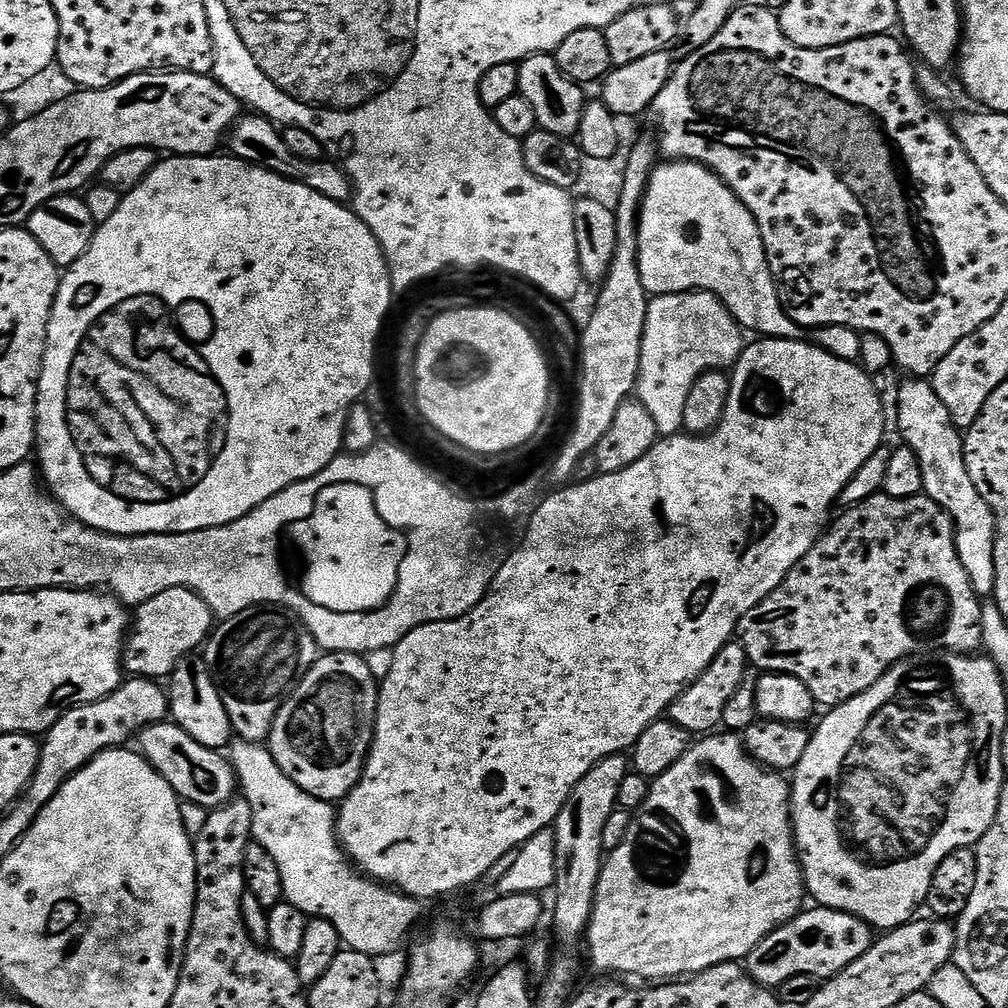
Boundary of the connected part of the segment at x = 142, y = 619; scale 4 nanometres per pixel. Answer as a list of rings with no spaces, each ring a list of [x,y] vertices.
[[[189,588],[162,590],[162,594],[154,594],[154,598],[135,609],[128,638],[124,642],[124,667],[136,678],[171,677],[172,671],[178,667],[181,660],[193,655],[197,651],[196,647],[199,644],[201,647],[213,631],[214,617],[210,606],[197,592],[191,592]]]

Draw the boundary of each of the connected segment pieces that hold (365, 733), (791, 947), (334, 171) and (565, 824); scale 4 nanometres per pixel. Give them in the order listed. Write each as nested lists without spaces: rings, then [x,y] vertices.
[[[330,652],[321,655],[316,663],[312,665],[312,669],[305,676],[299,677],[298,683],[293,687],[287,700],[281,704],[276,720],[272,724],[272,732],[266,741],[267,747],[272,750],[274,762],[278,762],[278,766],[288,775],[291,780],[298,786],[302,786],[302,790],[306,790],[306,794],[310,794],[319,800],[329,802],[343,801],[345,796],[350,794],[350,790],[354,790],[354,786],[360,781],[360,775],[364,773],[364,763],[368,761],[368,751],[372,748],[372,735],[376,729],[376,711],[378,710],[378,698],[380,697],[380,685],[378,676],[372,673],[372,668],[367,664],[363,655],[355,652]]]
[[[810,908],[800,911],[793,920],[771,932],[746,957],[748,974],[756,983],[776,990],[782,982],[786,982],[786,978],[794,978],[798,974],[810,974],[821,982],[831,980],[846,970],[850,962],[862,958],[862,954],[866,954],[868,947],[874,943],[873,929],[865,920],[833,908]]]
[[[241,115],[226,137],[226,148],[231,155],[236,156],[239,160],[268,168],[271,172],[277,172],[279,176],[285,176],[287,180],[310,186],[310,190],[318,190],[318,194],[322,194],[334,202],[348,204],[352,199],[354,191],[352,181],[335,160],[331,158],[318,160],[298,158],[290,150],[290,146],[286,146],[281,129],[266,116]]]
[[[627,755],[602,758],[574,786],[570,798],[562,806],[554,825],[556,833],[556,882],[552,904],[550,900],[550,920],[556,923],[556,936],[572,948],[585,939],[588,923],[594,910],[594,898],[600,872],[604,868],[606,853],[602,846],[602,834],[610,814],[618,810],[618,786],[630,771]]]

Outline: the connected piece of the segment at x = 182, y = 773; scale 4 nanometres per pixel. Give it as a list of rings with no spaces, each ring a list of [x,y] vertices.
[[[165,722],[142,729],[138,733],[138,751],[170,782],[181,801],[189,800],[211,810],[221,808],[237,795],[238,781],[231,759],[223,751],[194,742],[177,724]]]

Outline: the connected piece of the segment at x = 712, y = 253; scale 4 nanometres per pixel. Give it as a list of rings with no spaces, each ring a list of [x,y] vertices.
[[[668,160],[658,163],[653,169],[640,204],[638,274],[642,274],[642,286],[649,297],[709,292],[728,307],[745,333],[757,332],[757,337],[774,340],[801,339],[800,325],[789,318],[780,304],[756,216],[750,214],[747,206],[737,198],[730,186],[726,186],[721,176],[714,175],[708,167],[697,164],[695,160]]]

